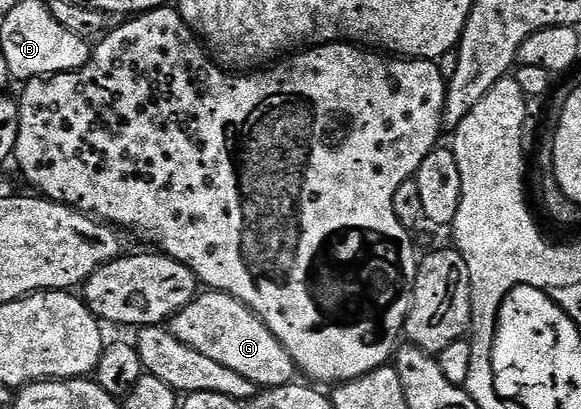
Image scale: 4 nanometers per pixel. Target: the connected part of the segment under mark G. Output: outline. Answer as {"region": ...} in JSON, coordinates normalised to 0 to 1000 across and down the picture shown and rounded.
{"region":[[[358,707],[344,716],[293,780],[291,802],[298,822],[312,831],[312,841],[325,841],[325,851],[339,851],[339,861],[373,880],[373,890],[401,900],[401,910],[422,919],[422,929],[435,929],[442,949],[492,944],[506,927],[501,922],[511,914],[506,880],[480,839],[477,822],[422,741],[379,709]]]}

